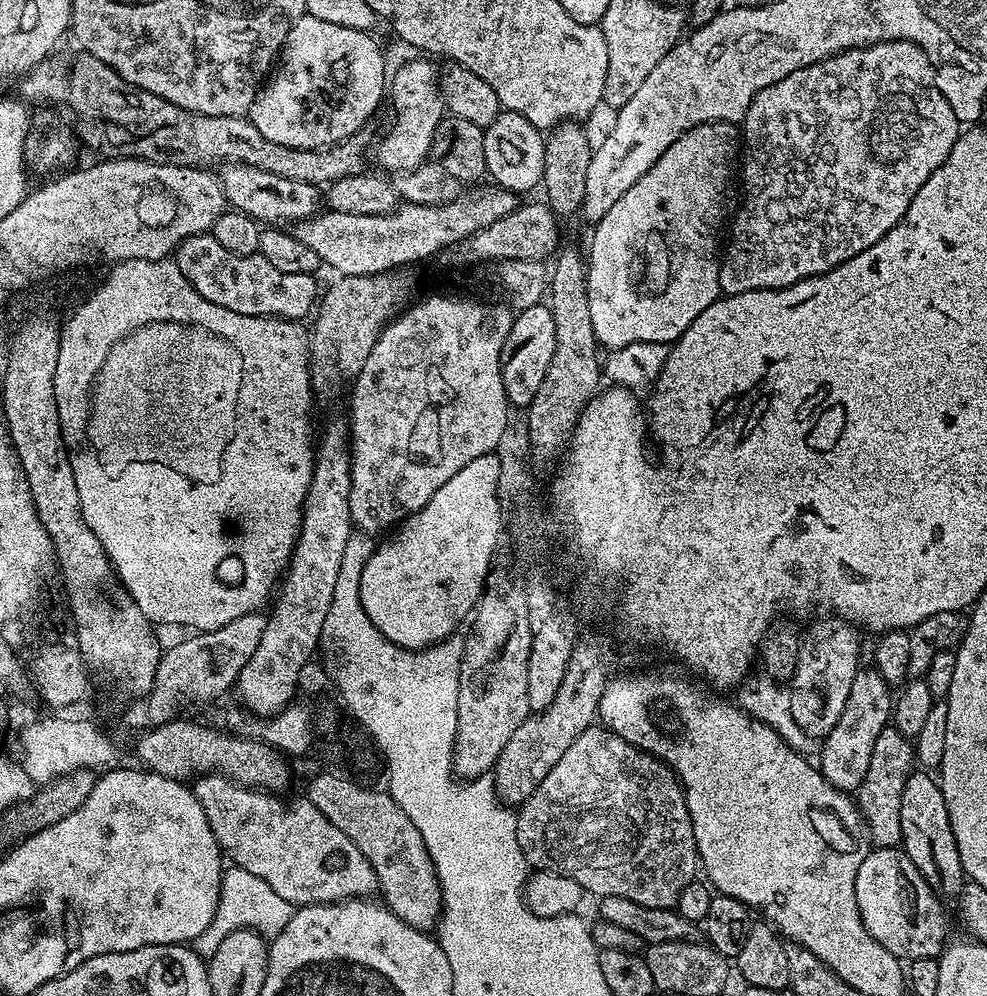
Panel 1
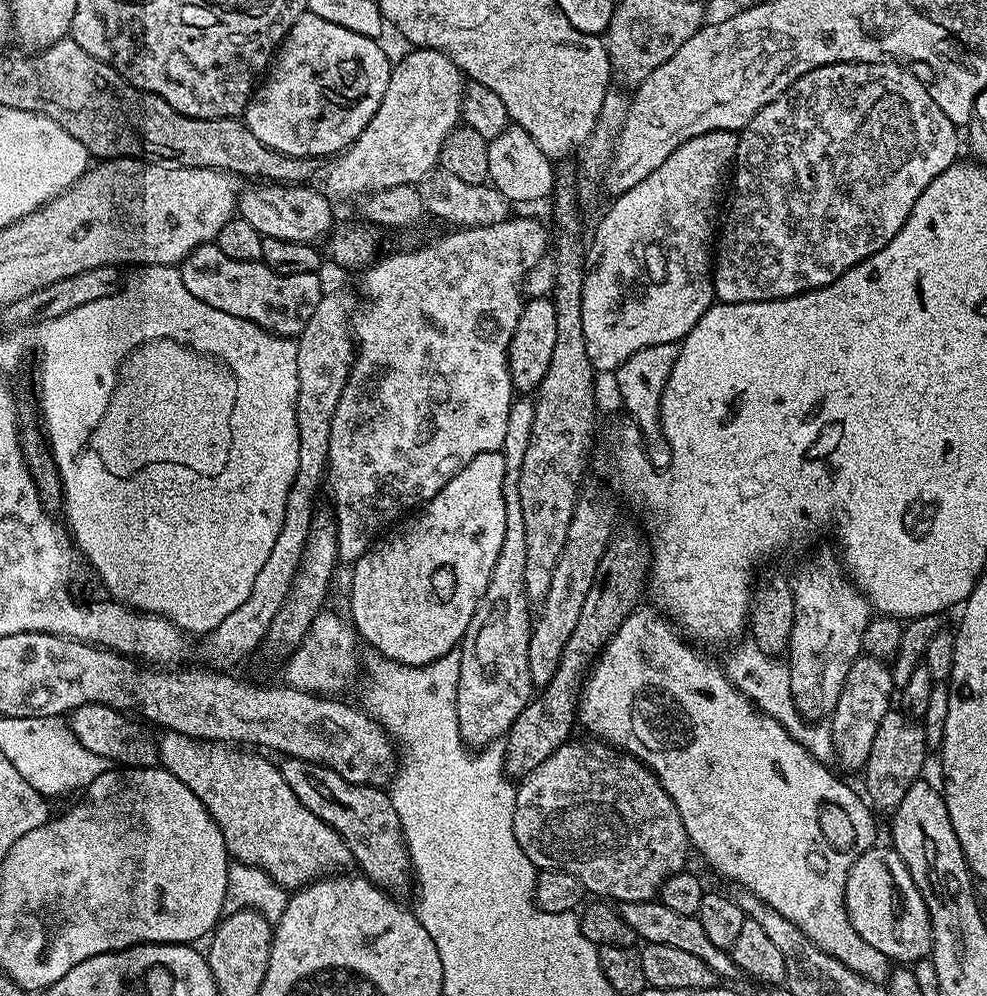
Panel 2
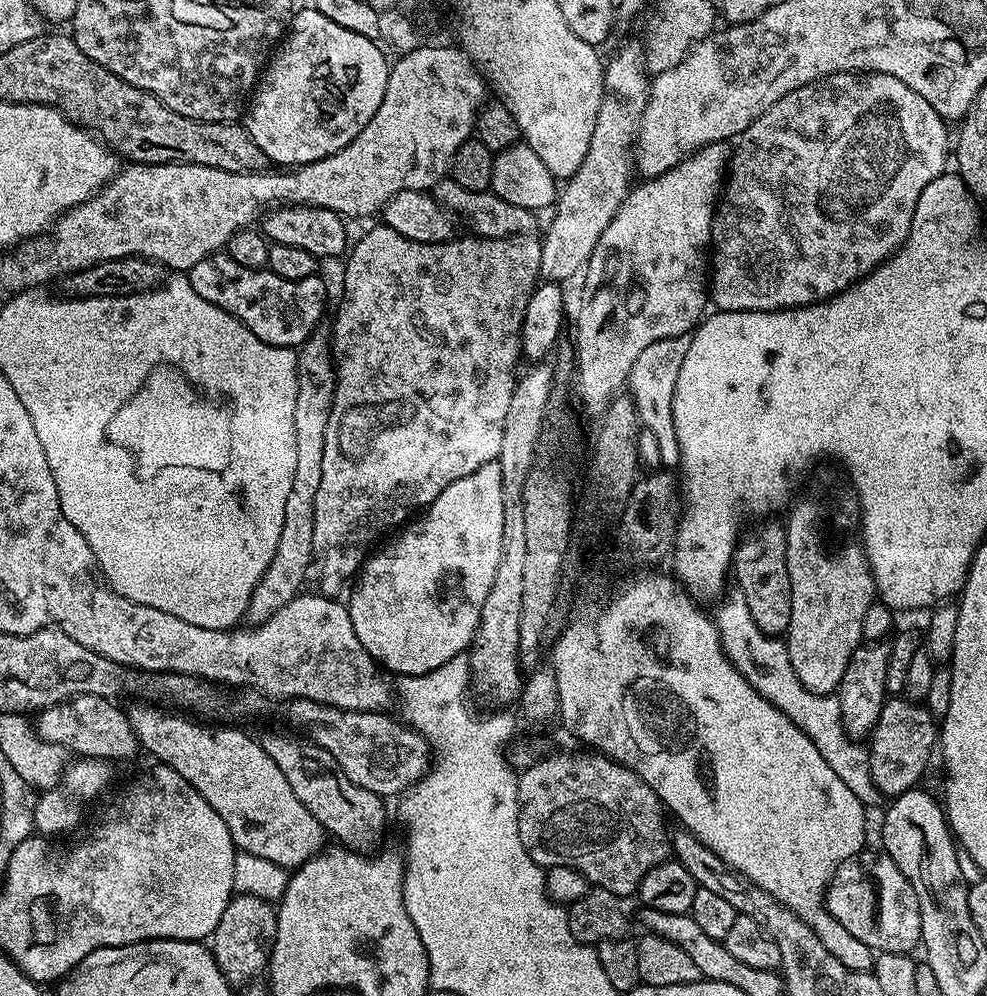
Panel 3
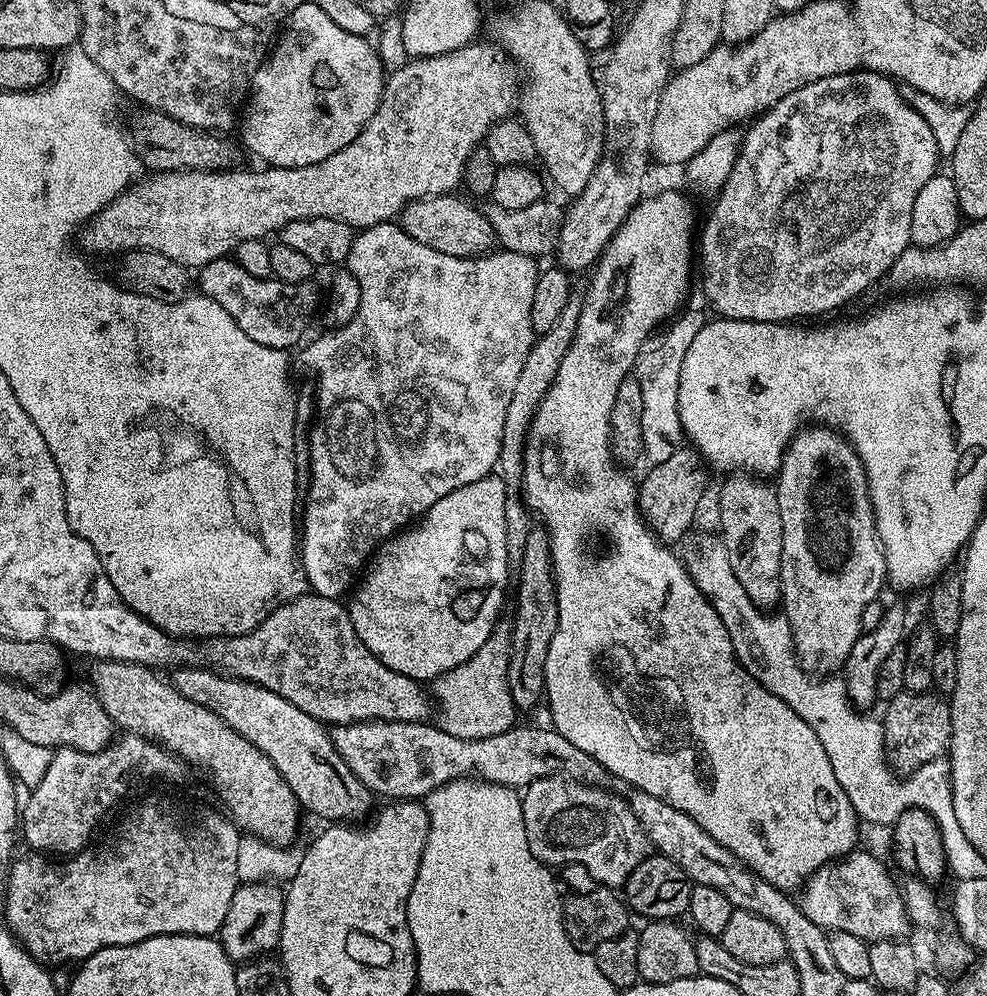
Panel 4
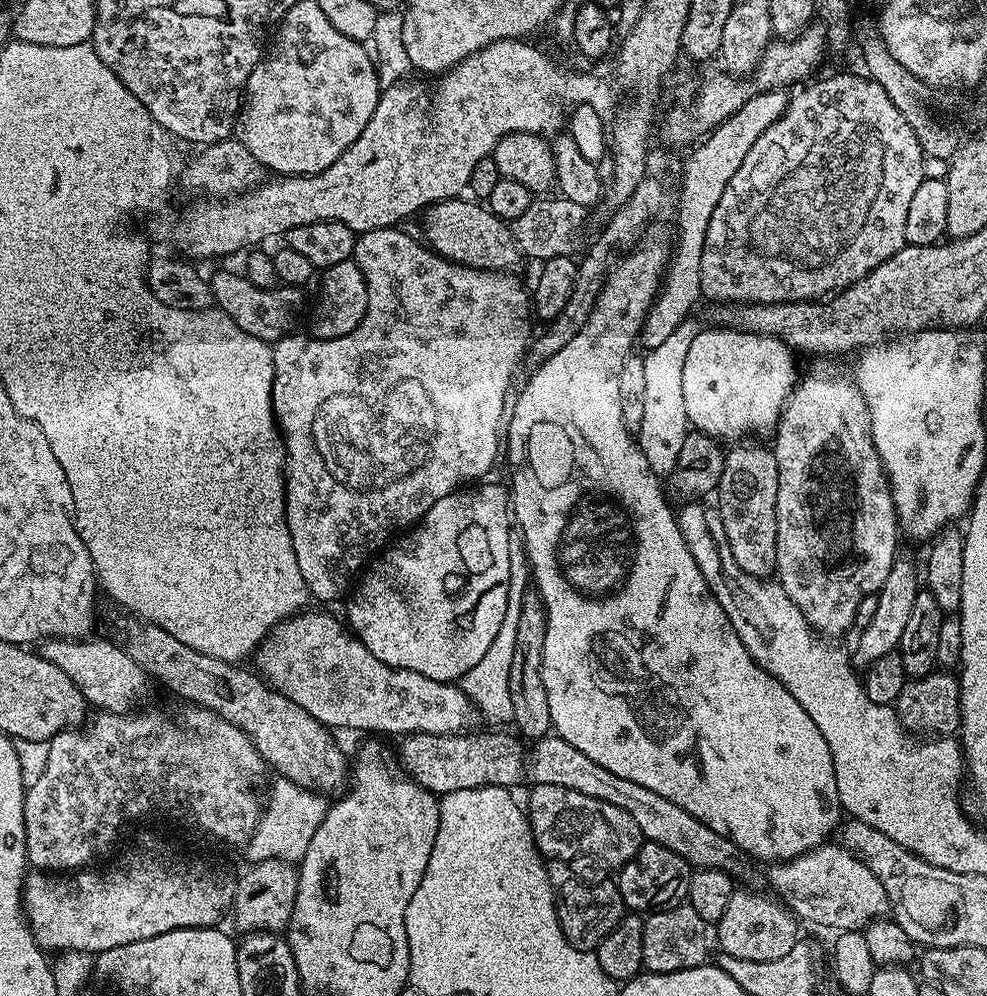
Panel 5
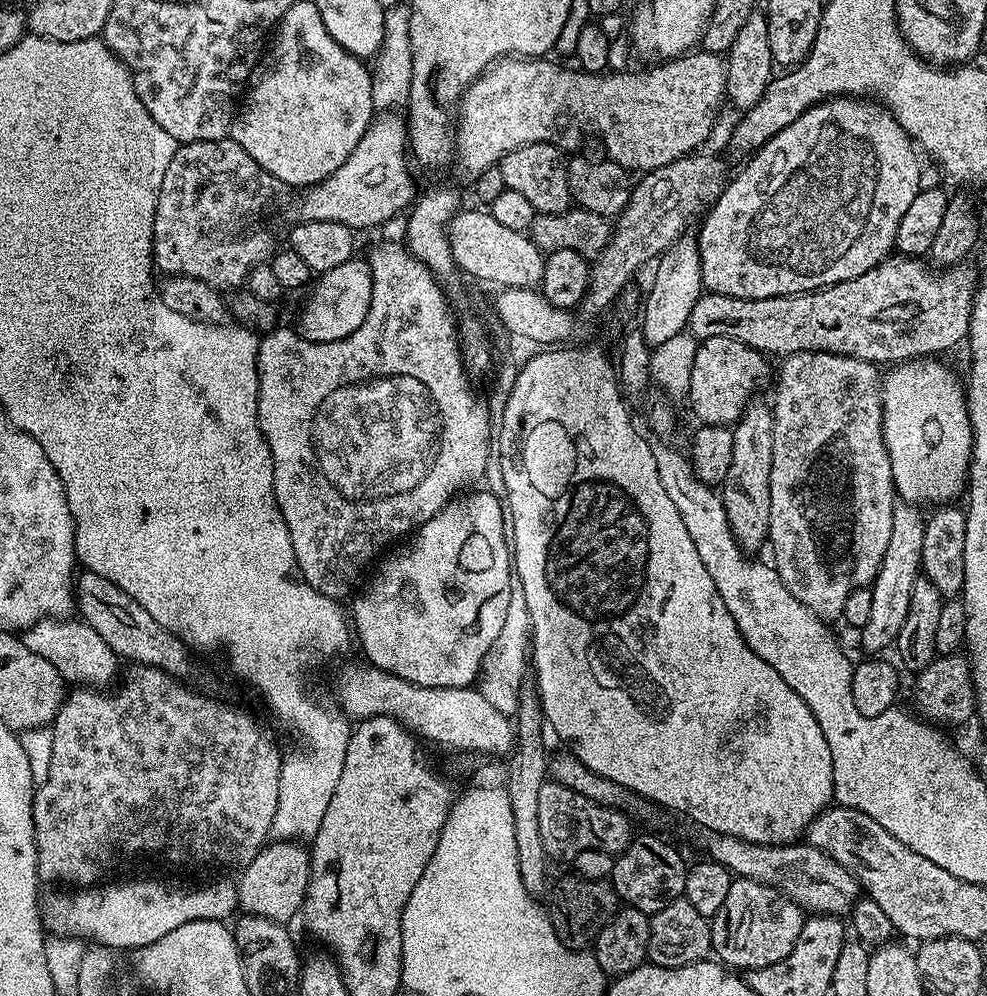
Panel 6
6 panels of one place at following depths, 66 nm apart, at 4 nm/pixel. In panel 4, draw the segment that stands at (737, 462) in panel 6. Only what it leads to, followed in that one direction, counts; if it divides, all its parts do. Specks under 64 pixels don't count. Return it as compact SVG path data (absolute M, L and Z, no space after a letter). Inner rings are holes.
M734 472L723 477L724 485L720 488L720 532L722 543L726 546L728 557L730 558L730 570L734 570L734 578L742 582L742 590L750 594L750 598L756 603L758 608L772 610L781 603L780 598L780 575L782 574L782 518L778 514L778 498L776 497L775 487L767 479L761 478L751 472Z

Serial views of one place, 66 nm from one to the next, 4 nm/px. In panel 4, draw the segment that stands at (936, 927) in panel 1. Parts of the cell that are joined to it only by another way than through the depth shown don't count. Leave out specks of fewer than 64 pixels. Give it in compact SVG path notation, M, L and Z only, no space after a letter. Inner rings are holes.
M853 850L847 856L833 860L831 864L823 864L812 877L804 881L798 892L800 908L806 914L806 918L810 918L810 922L814 922L819 928L832 932L854 934L865 942L899 940L907 937L910 921L904 899L900 893L901 885L898 880L896 884L895 878L888 873L887 866L878 857L860 851Z

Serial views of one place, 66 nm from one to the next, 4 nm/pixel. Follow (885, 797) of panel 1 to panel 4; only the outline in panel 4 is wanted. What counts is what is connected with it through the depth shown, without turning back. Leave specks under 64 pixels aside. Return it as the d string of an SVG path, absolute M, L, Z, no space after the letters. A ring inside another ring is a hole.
M902 691L887 701L882 715L884 726L884 756L888 767L897 774L911 774L929 761L943 757L952 733L949 701L935 691Z

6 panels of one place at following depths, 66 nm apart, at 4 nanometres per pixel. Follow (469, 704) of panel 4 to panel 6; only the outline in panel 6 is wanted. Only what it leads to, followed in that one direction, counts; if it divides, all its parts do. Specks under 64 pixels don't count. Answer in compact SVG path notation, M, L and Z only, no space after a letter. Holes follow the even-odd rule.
M515 570L510 574L510 606L506 609L506 622L502 622L502 631L494 638L494 646L486 654L480 667L478 687L482 695L503 716L515 717L520 705L520 690L525 683L524 666L529 665L530 633L532 623L526 610L526 594L522 591L522 578L518 578Z

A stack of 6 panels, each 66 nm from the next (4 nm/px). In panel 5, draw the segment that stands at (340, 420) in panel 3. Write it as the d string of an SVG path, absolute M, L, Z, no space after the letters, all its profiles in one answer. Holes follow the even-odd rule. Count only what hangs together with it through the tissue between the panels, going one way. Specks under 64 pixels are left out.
M396 226L379 228L361 232L356 237L354 259L366 278L368 301L362 322L358 322L358 326L354 326L350 334L342 334L342 338L333 340L303 340L302 337L296 336L297 334L289 334L275 341L272 350L272 412L276 415L276 423L284 437L286 453L286 522L294 546L294 558L298 558L298 570L309 593L320 600L336 600L340 595L343 597L349 591L354 577L365 567L369 557L377 550L383 549L401 530L415 525L420 517L426 514L426 510L430 510L430 506L438 502L438 498L446 498L451 492L487 477L484 475L491 470L492 463L496 460L496 451L499 448L501 451L502 448L502 425L506 420L508 391L512 388L516 367L519 366L520 360L522 364L530 347L527 320L528 312L530 316L530 292L527 287L524 289L524 284L515 276L515 271L467 268L465 264L456 264L453 260L440 256L419 239L416 241L414 237L399 232L400 230Z

